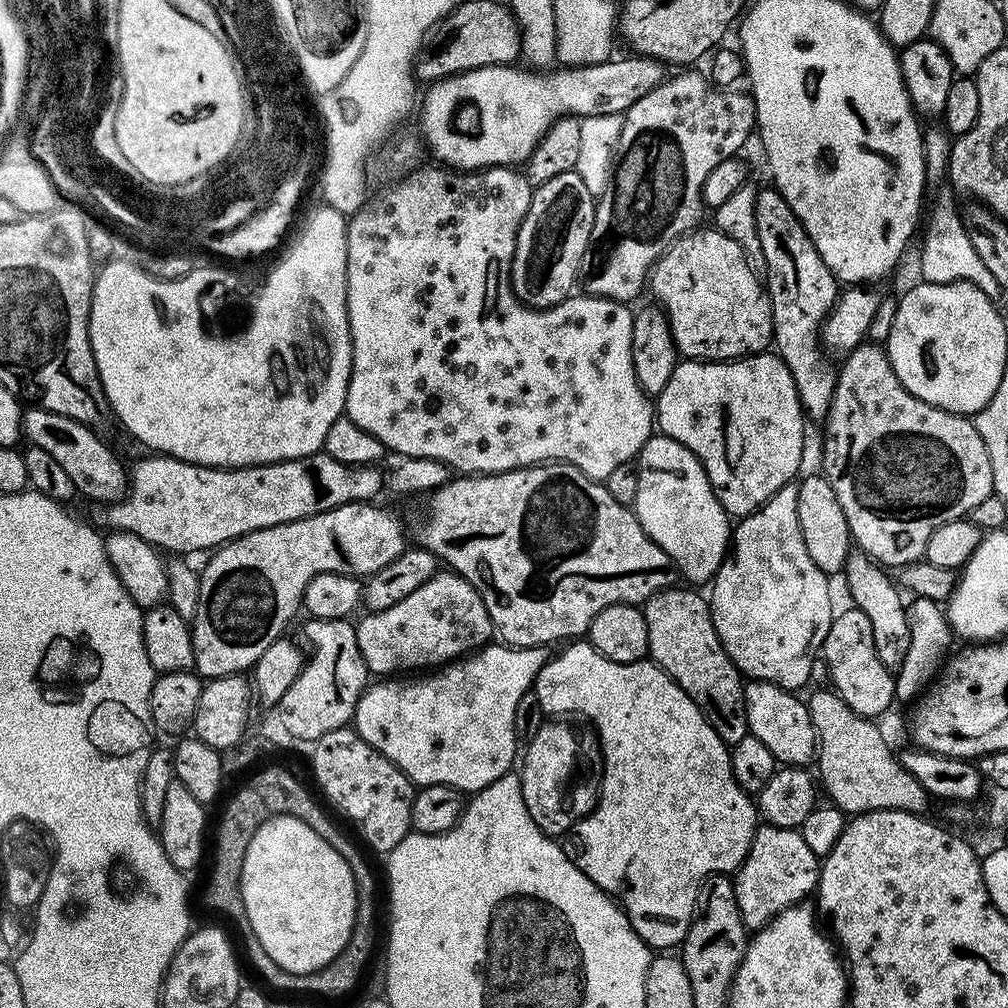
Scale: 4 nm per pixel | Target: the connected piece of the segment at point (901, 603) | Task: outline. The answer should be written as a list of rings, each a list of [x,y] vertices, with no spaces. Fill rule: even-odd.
[[[856,550],[844,563],[842,576],[843,579],[848,579],[848,592],[852,595],[851,603],[858,610],[862,610],[866,618],[870,618],[870,630],[874,630],[874,650],[878,650],[878,658],[882,658],[882,666],[897,670],[905,661],[910,647],[906,600],[901,589],[893,581],[892,585],[883,574],[885,575],[881,565],[868,557],[865,552]]]

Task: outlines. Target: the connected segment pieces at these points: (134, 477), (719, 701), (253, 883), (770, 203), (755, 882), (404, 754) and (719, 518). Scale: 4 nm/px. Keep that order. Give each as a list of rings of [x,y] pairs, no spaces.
[[[324,450],[279,464],[239,468],[207,468],[163,454],[146,456],[130,468],[123,497],[109,507],[107,527],[138,534],[153,548],[172,552],[168,554],[207,553],[247,532],[289,524],[343,504],[372,502],[386,484],[379,467],[348,467]]]
[[[680,587],[656,592],[642,605],[648,656],[651,663],[658,665],[699,708],[704,709],[704,717],[714,726],[718,738],[722,738],[724,744],[735,746],[750,734],[744,705],[745,681],[715,632],[709,601],[691,587]]]
[[[272,814],[258,826],[250,846],[246,846],[246,858],[242,862],[240,891],[238,899],[244,903],[244,916],[265,952],[267,959],[282,970],[293,972],[295,976],[305,976],[324,968],[350,942],[350,934],[356,925],[356,887],[352,868],[314,830],[308,821],[293,816]]]
[[[775,186],[767,187],[761,187],[756,193],[754,222],[764,255],[762,264],[768,267],[766,291],[772,303],[774,348],[794,378],[805,417],[809,421],[820,422],[827,417],[832,405],[838,375],[837,365],[832,365],[824,357],[821,341],[821,328],[838,297],[838,281],[826,262],[822,262],[822,254],[818,254],[786,198],[782,198]]]
[[[761,823],[750,842],[750,850],[734,873],[734,894],[744,927],[759,930],[782,910],[807,901],[820,882],[821,857],[806,846],[799,830]]]
[[[489,642],[483,648],[473,651],[471,654],[455,661],[449,662],[439,670],[431,674],[424,674],[421,680],[408,680],[403,684],[400,678],[384,678],[379,682],[369,683],[360,696],[354,717],[354,730],[374,750],[381,752],[394,766],[398,766],[413,785],[425,786],[429,784],[444,784],[446,787],[455,788],[461,794],[475,794],[481,792],[486,786],[490,786],[498,778],[509,775],[513,771],[518,760],[518,741],[514,730],[514,710],[518,710],[518,701],[526,692],[531,691],[535,685],[537,674],[542,666],[552,657],[552,650],[549,645],[538,647],[514,648],[503,642]]]
[[[653,434],[638,457],[638,494],[634,505],[644,533],[669,556],[689,585],[707,585],[729,553],[734,524],[716,496],[700,460],[674,438]]]

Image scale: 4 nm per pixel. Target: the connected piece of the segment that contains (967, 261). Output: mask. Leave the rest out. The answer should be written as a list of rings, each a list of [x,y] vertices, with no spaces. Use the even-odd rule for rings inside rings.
[[[944,186],[934,196],[930,216],[926,218],[926,230],[924,238],[921,237],[922,274],[925,283],[929,284],[952,284],[954,281],[966,280],[969,284],[978,286],[994,302],[1000,301],[1004,296],[1004,289],[994,279],[994,274],[986,269],[982,258],[975,253],[974,244],[970,242],[966,234],[963,217],[959,207],[956,208],[956,198],[953,189]]]

